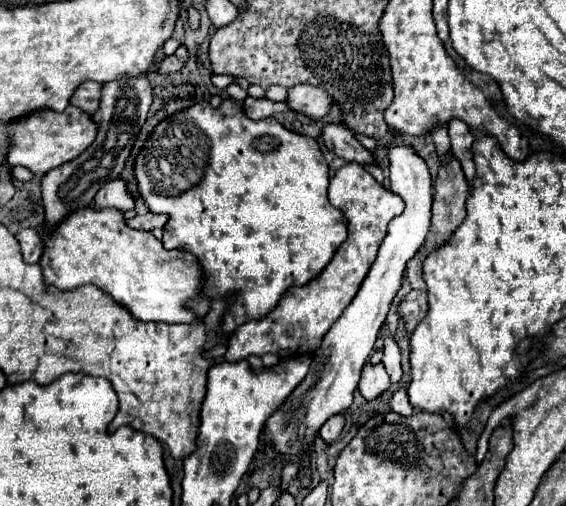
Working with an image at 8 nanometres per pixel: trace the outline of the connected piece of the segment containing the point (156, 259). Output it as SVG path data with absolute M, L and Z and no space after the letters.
M81 208L79 212L71 214L65 222L59 224L59 228L51 236L43 236L45 240L45 250L41 256L41 268L43 276L49 284L57 286L59 290L73 290L83 284L95 284L97 288L105 290L115 298L115 302L127 306L131 314L137 320L145 322L171 322L171 324L203 324L209 332L215 332L217 336L225 338L221 320L227 312L227 306L231 304L233 298L221 298L221 300L211 300L209 312L199 318L185 302L197 298L203 298L203 280L205 274L201 272L199 260L185 252L185 250L165 250L161 240L157 240L151 232L145 230L131 230L125 220L121 210L93 210L93 208Z

